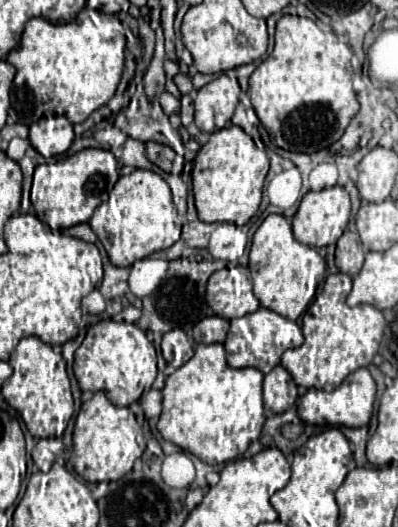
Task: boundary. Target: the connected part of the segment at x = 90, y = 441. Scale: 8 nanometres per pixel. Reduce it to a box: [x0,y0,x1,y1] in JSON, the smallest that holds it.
[71,392,145,482]

